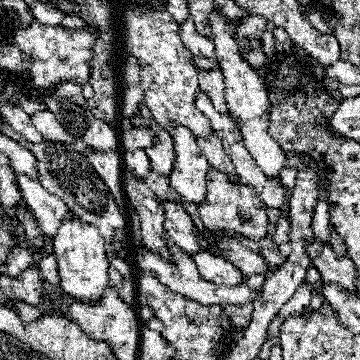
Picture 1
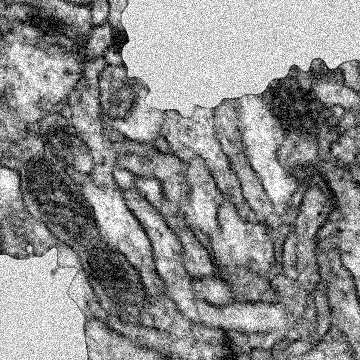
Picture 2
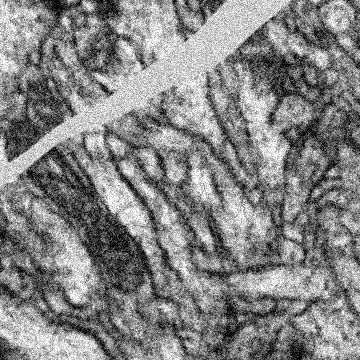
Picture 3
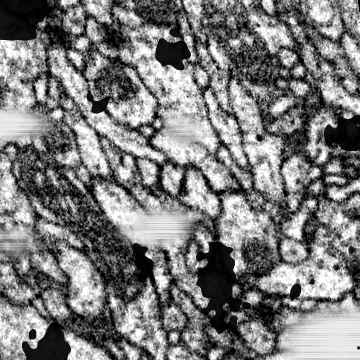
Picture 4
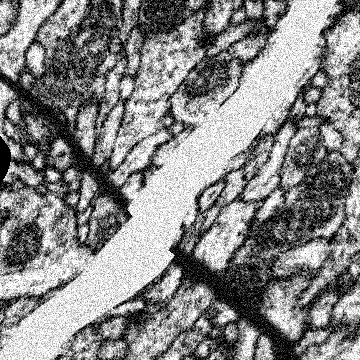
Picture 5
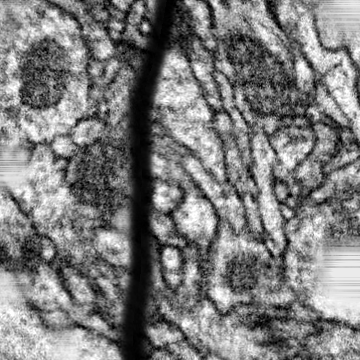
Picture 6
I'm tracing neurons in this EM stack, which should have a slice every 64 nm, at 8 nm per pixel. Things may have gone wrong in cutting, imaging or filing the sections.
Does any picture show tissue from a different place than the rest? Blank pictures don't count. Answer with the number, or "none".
none

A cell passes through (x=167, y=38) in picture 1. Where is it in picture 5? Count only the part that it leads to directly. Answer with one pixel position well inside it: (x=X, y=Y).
(x=166, y=61)

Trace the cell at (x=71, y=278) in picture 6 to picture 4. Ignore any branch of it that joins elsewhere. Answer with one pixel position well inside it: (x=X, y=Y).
(x=54, y=301)

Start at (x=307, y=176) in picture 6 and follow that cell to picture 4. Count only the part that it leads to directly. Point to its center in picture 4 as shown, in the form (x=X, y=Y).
(x=299, y=171)

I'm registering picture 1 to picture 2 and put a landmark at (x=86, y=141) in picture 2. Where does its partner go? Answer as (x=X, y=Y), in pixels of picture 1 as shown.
(x=106, y=122)

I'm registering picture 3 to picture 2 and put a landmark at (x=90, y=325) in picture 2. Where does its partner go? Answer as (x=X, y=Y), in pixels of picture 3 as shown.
(x=92, y=296)

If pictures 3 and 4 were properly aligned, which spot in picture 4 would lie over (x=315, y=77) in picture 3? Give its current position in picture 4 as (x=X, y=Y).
(x=303, y=70)

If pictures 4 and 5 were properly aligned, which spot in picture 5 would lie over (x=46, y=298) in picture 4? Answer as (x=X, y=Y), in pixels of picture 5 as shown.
(x=332, y=311)

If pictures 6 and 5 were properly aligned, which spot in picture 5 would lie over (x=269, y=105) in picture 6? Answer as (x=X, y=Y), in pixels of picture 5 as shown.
(x=72, y=97)

